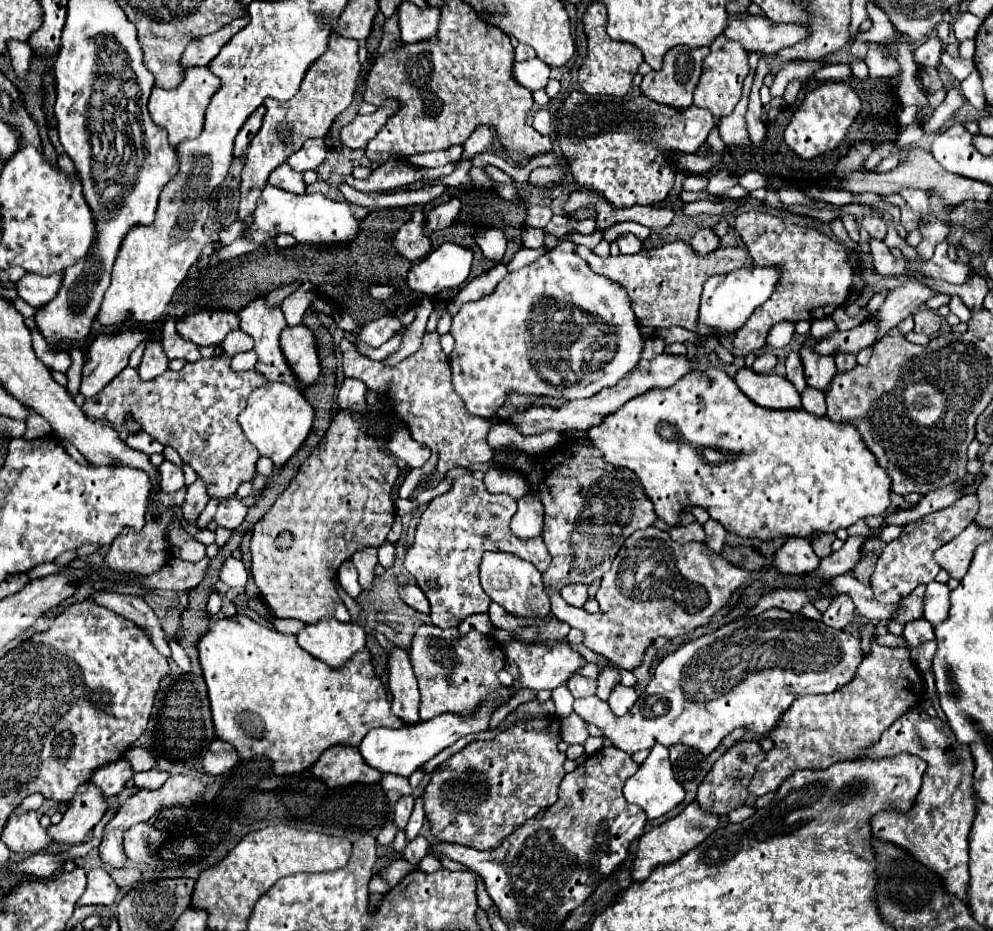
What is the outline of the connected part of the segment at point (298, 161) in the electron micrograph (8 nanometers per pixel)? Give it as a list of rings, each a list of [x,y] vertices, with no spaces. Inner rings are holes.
[[[310,139],[306,141],[306,145],[296,151],[294,155],[288,157],[288,165],[294,169],[294,171],[306,171],[306,169],[316,169],[322,161],[324,161],[324,155],[326,155],[328,147],[324,143],[324,139]]]

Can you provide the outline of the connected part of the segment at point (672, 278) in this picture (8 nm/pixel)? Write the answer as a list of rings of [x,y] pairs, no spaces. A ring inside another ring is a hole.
[[[674,241],[656,249],[646,249],[636,255],[620,253],[616,257],[610,255],[606,259],[594,255],[592,249],[584,245],[574,245],[574,253],[580,255],[594,273],[604,275],[626,289],[634,309],[636,323],[644,339],[650,339],[658,329],[668,329],[674,325],[694,331],[694,321],[698,321],[698,301],[704,281],[718,273],[738,271],[748,259],[746,249],[742,247],[724,247],[716,249],[706,257],[694,257],[694,253],[690,253],[690,245],[682,241]]]

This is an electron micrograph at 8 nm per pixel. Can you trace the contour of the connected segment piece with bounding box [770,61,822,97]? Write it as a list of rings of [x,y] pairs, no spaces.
[[[798,61],[798,63],[786,63],[784,67],[780,67],[780,71],[776,73],[776,81],[770,87],[770,95],[772,97],[782,97],[788,81],[792,79],[804,79],[810,77],[814,71],[818,71],[822,67],[822,63],[816,61]]]

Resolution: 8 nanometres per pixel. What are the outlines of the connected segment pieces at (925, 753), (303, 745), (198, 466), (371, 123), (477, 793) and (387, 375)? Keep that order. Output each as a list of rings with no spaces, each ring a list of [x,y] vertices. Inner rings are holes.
[[[912,709],[906,715],[902,715],[886,733],[882,733],[882,739],[872,745],[866,751],[866,757],[890,757],[898,753],[910,753],[918,755],[928,763],[924,771],[922,789],[918,793],[916,805],[904,815],[898,811],[882,811],[872,821],[872,833],[882,841],[892,841],[894,845],[906,849],[920,865],[934,871],[944,879],[944,891],[962,899],[968,903],[968,885],[970,885],[970,873],[968,873],[968,833],[974,819],[974,795],[972,795],[972,773],[974,773],[974,759],[970,755],[970,749],[966,745],[958,745],[956,737],[950,733],[950,727],[944,725],[940,719],[932,719],[922,709]]]
[[[236,615],[218,619],[200,639],[198,651],[216,737],[234,745],[242,759],[268,757],[274,775],[310,769],[328,747],[358,747],[370,729],[404,727],[390,711],[368,649],[354,653],[344,667],[332,669],[300,649],[294,635],[282,635],[246,615]]]
[[[228,355],[200,359],[186,363],[180,371],[166,371],[152,381],[142,381],[138,369],[126,367],[98,395],[84,401],[82,413],[114,427],[122,425],[126,415],[130,415],[142,431],[164,447],[178,451],[182,461],[206,483],[210,499],[226,499],[242,483],[250,481],[256,471],[260,455],[254,445],[244,441],[236,417],[246,407],[248,395],[268,383],[254,369],[232,371],[230,359]]]
[[[388,99],[378,111],[372,115],[356,115],[348,125],[340,131],[340,143],[350,149],[364,149],[370,139],[378,135],[378,131],[386,125],[386,121],[400,109],[396,99]]]
[[[556,717],[516,721],[492,741],[470,741],[462,751],[454,753],[448,761],[434,769],[430,783],[424,789],[424,813],[430,823],[430,833],[438,841],[458,843],[472,849],[488,851],[498,847],[510,831],[518,829],[524,821],[556,803],[558,787],[566,775],[566,755],[558,751],[560,741],[560,721]]]
[[[426,333],[420,349],[414,355],[406,357],[404,361],[400,361],[396,367],[386,367],[386,365],[382,365],[382,361],[372,361],[368,357],[360,355],[346,337],[342,339],[340,347],[342,347],[342,355],[344,355],[342,357],[344,377],[360,379],[368,389],[378,391],[378,393],[388,393],[396,401],[398,417],[402,421],[406,421],[414,441],[418,441],[418,443],[426,445],[428,449],[440,453],[440,459],[438,459],[438,471],[440,473],[446,473],[446,471],[450,471],[454,467],[470,467],[474,463],[486,463],[486,461],[490,461],[494,457],[494,451],[486,443],[486,433],[490,429],[490,423],[486,419],[482,419],[482,417],[474,417],[464,407],[464,401],[460,399],[460,395],[454,391],[448,357],[444,355],[444,351],[440,347],[440,335],[438,333]]]

